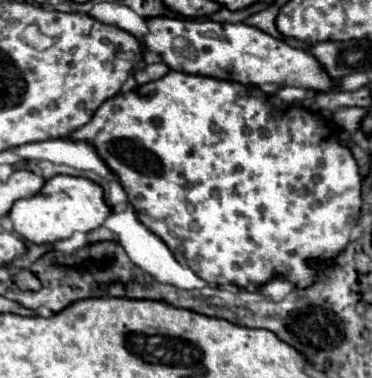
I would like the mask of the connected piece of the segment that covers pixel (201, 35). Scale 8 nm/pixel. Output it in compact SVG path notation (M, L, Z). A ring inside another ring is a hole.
M148 17L148 31L142 35L142 45L146 51L158 53L162 61L172 71L182 71L190 75L206 75L222 81L236 81L250 85L278 83L304 87L314 91L330 91L334 81L318 65L314 55L302 49L286 45L282 39L274 39L256 27L246 23L216 23L216 21L196 21L180 17Z

